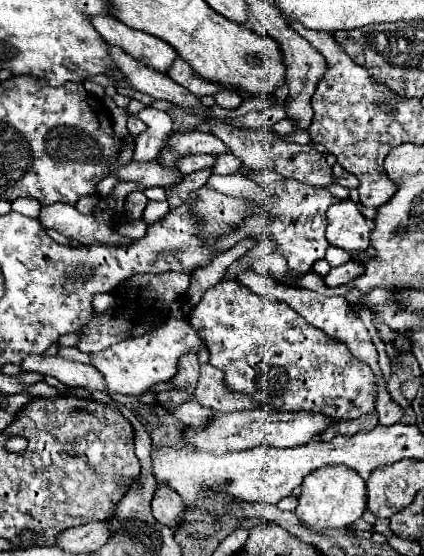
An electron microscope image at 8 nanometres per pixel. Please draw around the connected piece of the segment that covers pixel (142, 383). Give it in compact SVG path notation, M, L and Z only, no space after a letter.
M168 317L160 327L144 333L142 337L132 337L100 353L92 353L92 365L104 375L110 393L138 396L150 391L152 385L172 379L178 369L178 359L186 353L198 353L202 347L204 341L188 319Z

